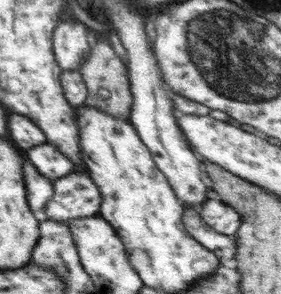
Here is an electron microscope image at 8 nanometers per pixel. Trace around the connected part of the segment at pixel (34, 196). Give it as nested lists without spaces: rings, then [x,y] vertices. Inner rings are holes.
[[[23,160],[23,178],[25,178],[25,186],[27,186],[27,200],[29,200],[29,206],[35,212],[35,218],[45,220],[45,214],[43,214],[41,208],[45,206],[45,202],[52,195],[52,181],[48,178],[43,178],[35,170],[35,166],[31,162],[27,162],[27,160]]]

